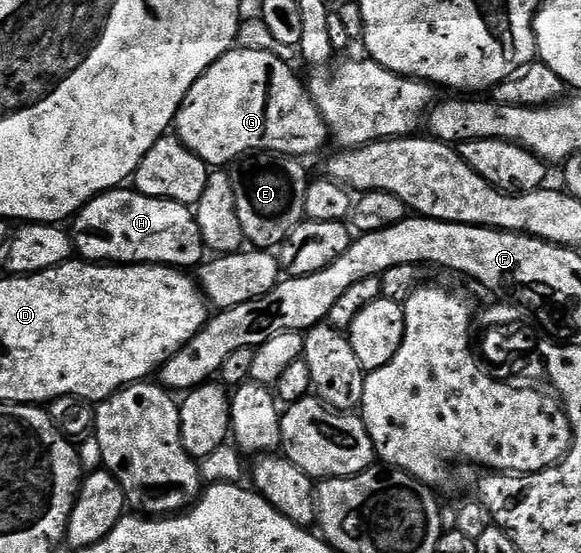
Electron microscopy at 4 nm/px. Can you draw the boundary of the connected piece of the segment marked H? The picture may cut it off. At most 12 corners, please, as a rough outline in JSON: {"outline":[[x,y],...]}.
{"outline":[[131,187],[75,214],[88,263],[205,261],[194,208]]}

